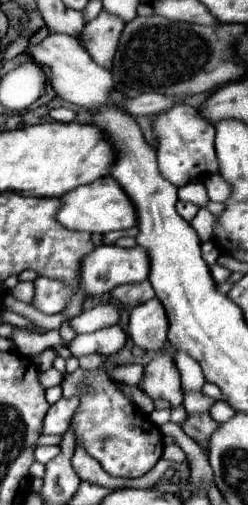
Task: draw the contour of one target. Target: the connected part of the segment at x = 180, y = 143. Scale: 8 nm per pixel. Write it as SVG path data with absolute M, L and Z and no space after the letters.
M178 103L166 113L152 117L152 131L156 137L158 169L164 179L182 187L188 183L190 175L208 175L218 171L218 161L214 153L214 125L198 115L198 111L186 103Z

